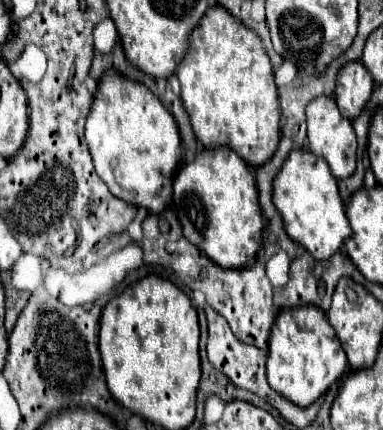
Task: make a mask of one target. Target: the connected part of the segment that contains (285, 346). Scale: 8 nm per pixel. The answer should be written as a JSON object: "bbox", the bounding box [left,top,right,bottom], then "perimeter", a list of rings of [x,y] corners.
{"bbox":[268,306,346,406],"perimeter":[[[318,306],[280,310],[268,338],[268,384],[278,394],[298,406],[310,406],[342,376],[346,364],[346,352]]]}

